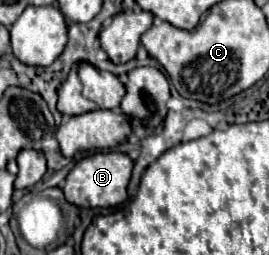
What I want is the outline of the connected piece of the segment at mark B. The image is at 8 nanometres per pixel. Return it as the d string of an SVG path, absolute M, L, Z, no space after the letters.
M96 153L84 157L74 165L74 169L66 175L66 183L62 187L68 203L76 207L116 207L126 201L126 187L132 173L132 159L124 153Z

